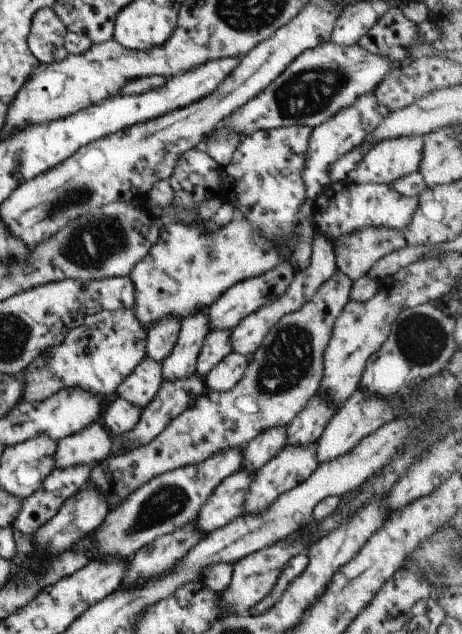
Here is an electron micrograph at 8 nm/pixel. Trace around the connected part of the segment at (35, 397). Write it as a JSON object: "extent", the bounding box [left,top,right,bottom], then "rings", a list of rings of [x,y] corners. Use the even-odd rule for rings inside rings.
{"extent":[20,309,147,402],"rings":[[[133,309],[102,310],[102,312],[86,316],[80,328],[70,330],[62,344],[52,346],[41,354],[21,373],[24,374],[24,388],[20,402],[40,402],[52,396],[62,388],[82,388],[88,394],[102,396],[106,399],[114,397],[117,388],[136,370],[136,366],[146,357],[147,331],[138,322]]]}

